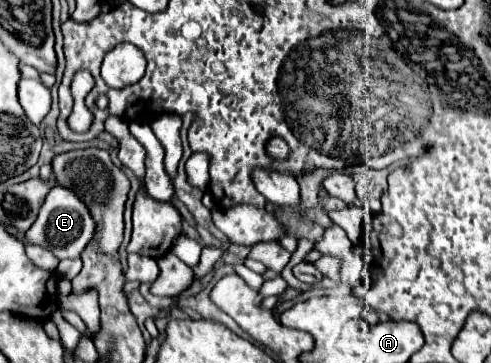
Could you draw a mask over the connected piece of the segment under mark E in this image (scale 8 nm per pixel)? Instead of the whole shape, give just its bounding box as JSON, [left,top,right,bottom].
[27,185,95,259]

